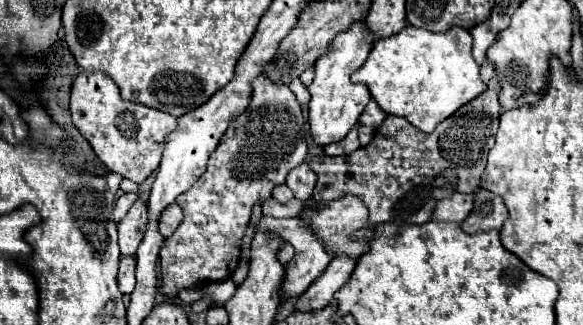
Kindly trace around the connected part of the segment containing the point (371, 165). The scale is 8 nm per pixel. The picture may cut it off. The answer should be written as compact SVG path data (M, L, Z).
M487 61L481 67L481 79L487 79L487 89L463 105L459 111L455 111L451 117L441 121L433 133L423 133L417 127L413 127L409 121L403 117L393 117L387 115L383 125L375 131L375 137L369 145L359 147L355 153L347 157L329 157L325 153L317 155L311 159L309 167L317 175L317 185L315 185L315 197L313 199L341 199L341 195L353 193L363 199L363 203L369 209L369 225L379 225L379 223L393 223L393 225L421 225L431 219L433 209L439 199L453 195L455 191L459 193L475 193L479 189L479 179L485 171L487 165L487 153L495 143L495 133L499 127L499 115L501 115L501 105L499 105L499 83L497 75L493 73L493 65Z

